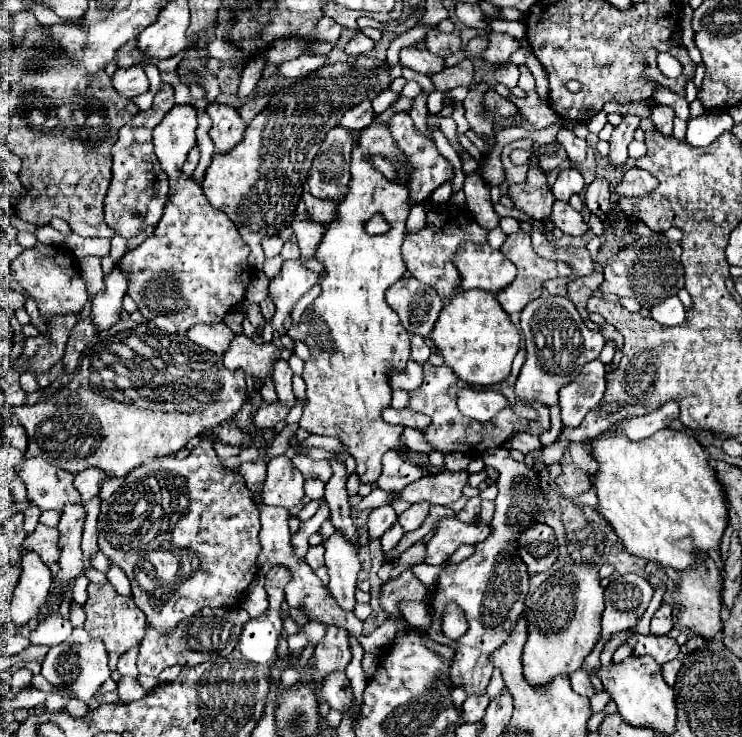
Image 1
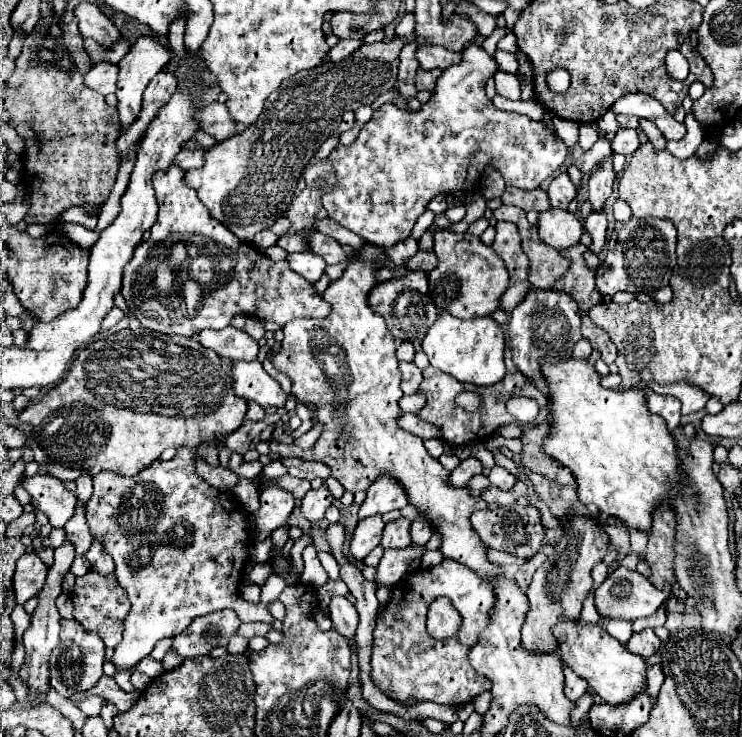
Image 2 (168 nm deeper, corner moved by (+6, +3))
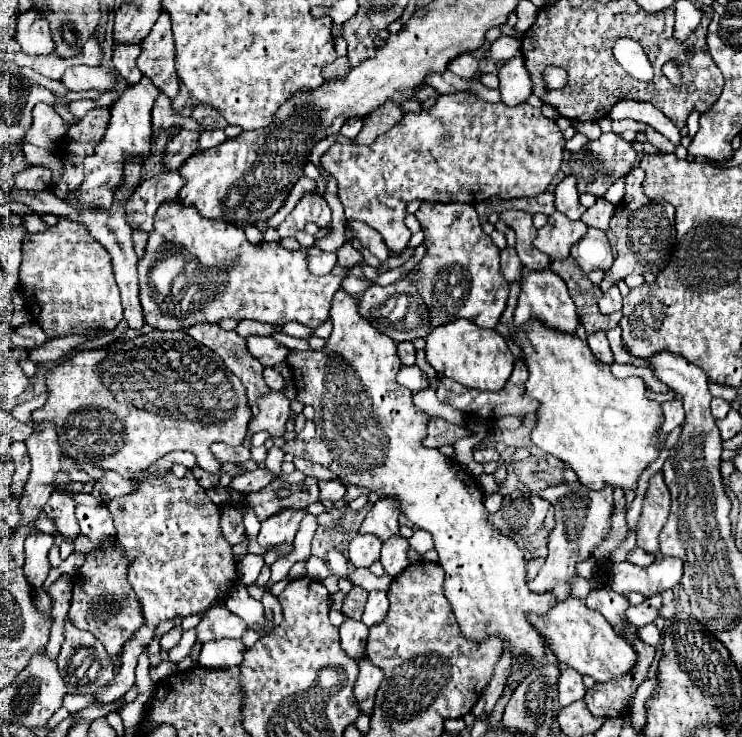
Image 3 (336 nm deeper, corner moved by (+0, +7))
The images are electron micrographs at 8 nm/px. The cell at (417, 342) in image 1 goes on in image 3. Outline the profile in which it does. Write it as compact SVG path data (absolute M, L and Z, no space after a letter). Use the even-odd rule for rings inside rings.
M397 343L397 353L399 353L403 365L413 365L415 359L417 359L413 343Z

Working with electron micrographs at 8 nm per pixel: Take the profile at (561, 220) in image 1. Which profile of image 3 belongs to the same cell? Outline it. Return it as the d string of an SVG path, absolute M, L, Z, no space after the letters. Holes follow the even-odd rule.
M553 213L549 223L537 231L533 245L547 253L551 259L565 259L569 249L587 233L587 225L583 221L569 221L561 213Z

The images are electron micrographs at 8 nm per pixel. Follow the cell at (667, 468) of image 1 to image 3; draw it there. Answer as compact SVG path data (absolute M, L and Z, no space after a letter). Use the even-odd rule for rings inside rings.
M529 321L513 333L529 367L527 393L541 403L531 441L569 465L579 481L599 491L603 485L635 491L641 473L659 457L663 447L659 427L661 405L647 397L641 377L617 379L577 335L559 333L539 321Z

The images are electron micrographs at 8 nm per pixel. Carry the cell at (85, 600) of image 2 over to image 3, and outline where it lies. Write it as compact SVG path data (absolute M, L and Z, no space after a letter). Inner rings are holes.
M111 545L105 551L91 551L87 555L83 569L75 575L75 581L73 581L69 617L73 617L73 623L77 627L87 629L97 639L101 639L109 655L119 655L123 649L123 643L135 633L135 629L143 625L137 597L125 579L125 567L127 567L127 559L123 557L121 547Z

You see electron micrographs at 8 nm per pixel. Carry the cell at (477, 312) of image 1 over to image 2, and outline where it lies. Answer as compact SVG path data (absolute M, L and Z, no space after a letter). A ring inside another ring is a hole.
M439 313L437 321L431 325L423 339L423 353L429 357L429 363L443 373L449 373L461 383L471 383L477 387L489 387L499 383L505 377L503 361L505 335L501 327L491 317L475 317L471 321L459 321L447 313Z

